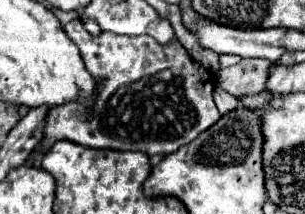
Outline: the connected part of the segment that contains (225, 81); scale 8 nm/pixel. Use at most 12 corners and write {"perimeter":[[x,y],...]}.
{"perimeter":[[242,59],[218,71],[218,85],[242,99],[266,91],[274,63]]}

